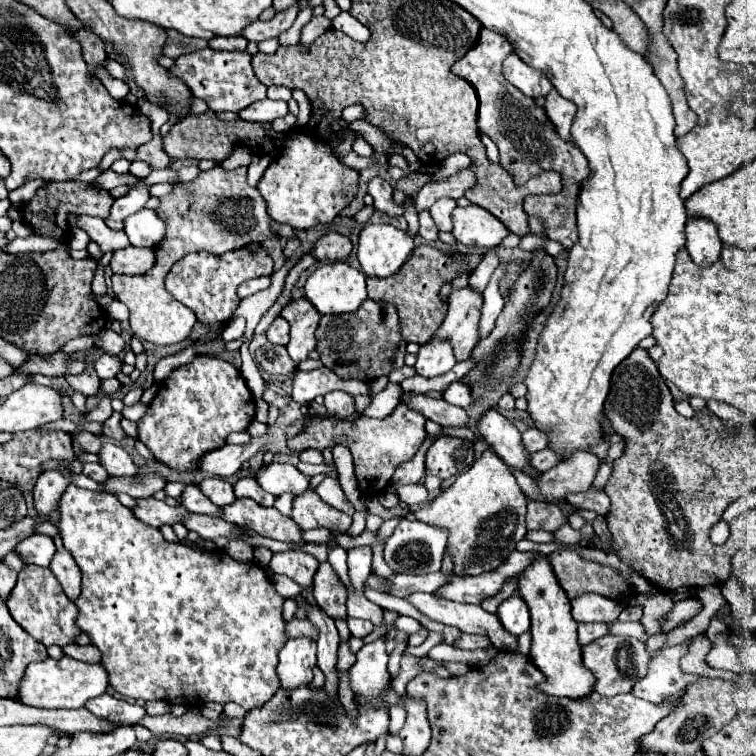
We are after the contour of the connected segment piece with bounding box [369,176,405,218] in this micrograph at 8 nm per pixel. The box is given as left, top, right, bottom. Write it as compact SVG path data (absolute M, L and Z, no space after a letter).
M377 176L369 182L369 194L375 198L375 208L379 212L387 214L389 218L399 218L405 214L405 206L393 202L393 190L391 190L389 182L385 182L383 178Z

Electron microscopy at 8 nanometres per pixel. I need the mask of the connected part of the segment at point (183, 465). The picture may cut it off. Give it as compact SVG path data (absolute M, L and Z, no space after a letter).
M197 354L193 362L175 368L159 384L157 396L137 422L137 438L159 462L177 472L193 472L197 458L223 446L227 434L243 432L253 416L255 402L239 370L231 362Z

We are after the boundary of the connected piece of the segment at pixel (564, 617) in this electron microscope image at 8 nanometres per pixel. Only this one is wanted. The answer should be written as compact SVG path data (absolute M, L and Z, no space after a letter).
M545 556L533 560L519 578L519 594L531 610L531 662L541 670L545 680L537 690L561 698L587 698L593 692L593 674L581 666L581 646L577 644L577 622L571 616L571 604L553 576Z

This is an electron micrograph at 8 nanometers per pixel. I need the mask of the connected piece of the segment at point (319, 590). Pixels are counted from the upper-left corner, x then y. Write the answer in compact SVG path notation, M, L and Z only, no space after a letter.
M323 562L315 574L313 596L331 618L347 618L347 590L329 562Z

